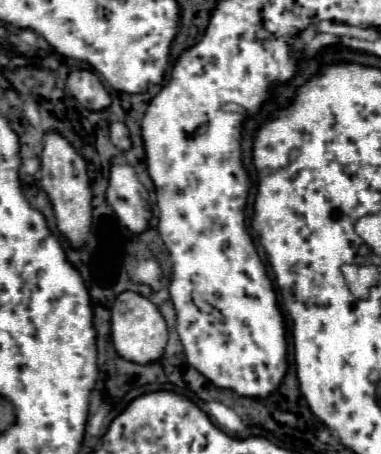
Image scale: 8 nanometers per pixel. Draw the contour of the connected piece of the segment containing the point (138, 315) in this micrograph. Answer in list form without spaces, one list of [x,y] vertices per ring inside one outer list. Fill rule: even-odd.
[[[122,292],[111,308],[111,341],[116,352],[136,364],[152,364],[158,362],[164,354],[164,348],[168,344],[168,328],[160,314],[160,310],[144,296],[136,292]]]

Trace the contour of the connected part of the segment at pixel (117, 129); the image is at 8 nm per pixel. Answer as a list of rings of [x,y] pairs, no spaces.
[[[114,122],[110,126],[110,140],[122,152],[132,148],[132,142],[130,142],[130,136],[128,136],[128,128],[124,124],[120,124],[120,122]]]

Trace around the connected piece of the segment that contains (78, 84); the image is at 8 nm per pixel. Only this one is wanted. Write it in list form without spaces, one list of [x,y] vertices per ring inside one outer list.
[[[72,70],[68,76],[68,90],[84,108],[92,112],[106,110],[112,102],[100,78],[90,70]]]

